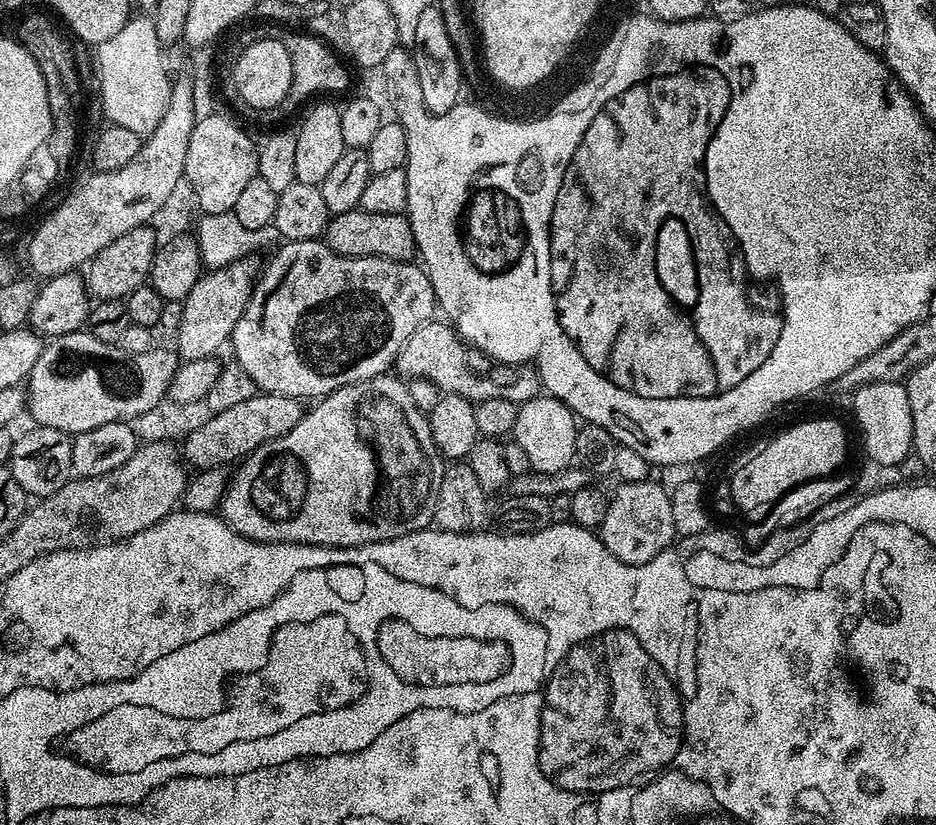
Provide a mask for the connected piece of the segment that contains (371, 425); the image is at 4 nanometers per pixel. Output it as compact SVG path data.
M392 374L375 376L369 380L342 386L329 396L317 399L313 404L316 405L309 407L298 424L286 434L282 434L282 438L274 438L258 446L249 456L239 461L237 468L240 469L229 479L228 489L220 502L218 512L222 519L235 532L242 534L247 540L257 540L259 544L317 544L323 548L357 548L363 544L402 538L402 534L420 532L429 527L433 523L436 495L446 464L434 446L428 417L422 409L414 406L407 383Z

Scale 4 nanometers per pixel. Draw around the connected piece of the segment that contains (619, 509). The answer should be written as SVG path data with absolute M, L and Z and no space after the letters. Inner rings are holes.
M632 480L629 484L618 485L616 493L614 491L611 493L606 518L602 518L598 535L600 541L606 546L606 550L610 550L610 554L614 554L614 558L618 558L618 562L627 564L650 562L650 558L654 558L662 550L671 548L677 539L674 513L670 511L669 489L667 487L664 489L662 485L655 484L652 480Z

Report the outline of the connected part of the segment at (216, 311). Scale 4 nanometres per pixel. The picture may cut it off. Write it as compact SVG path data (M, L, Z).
M245 258L225 268L205 271L198 282L194 282L194 290L190 290L183 301L181 324L174 331L174 348L181 361L216 356L219 348L231 341L234 326L238 326L238 318L242 318L242 310L246 310L246 302L252 297L252 286L258 279L258 264L256 268L254 261Z

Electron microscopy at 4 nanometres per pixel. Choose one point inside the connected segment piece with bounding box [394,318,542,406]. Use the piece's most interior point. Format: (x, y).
(434, 352)

